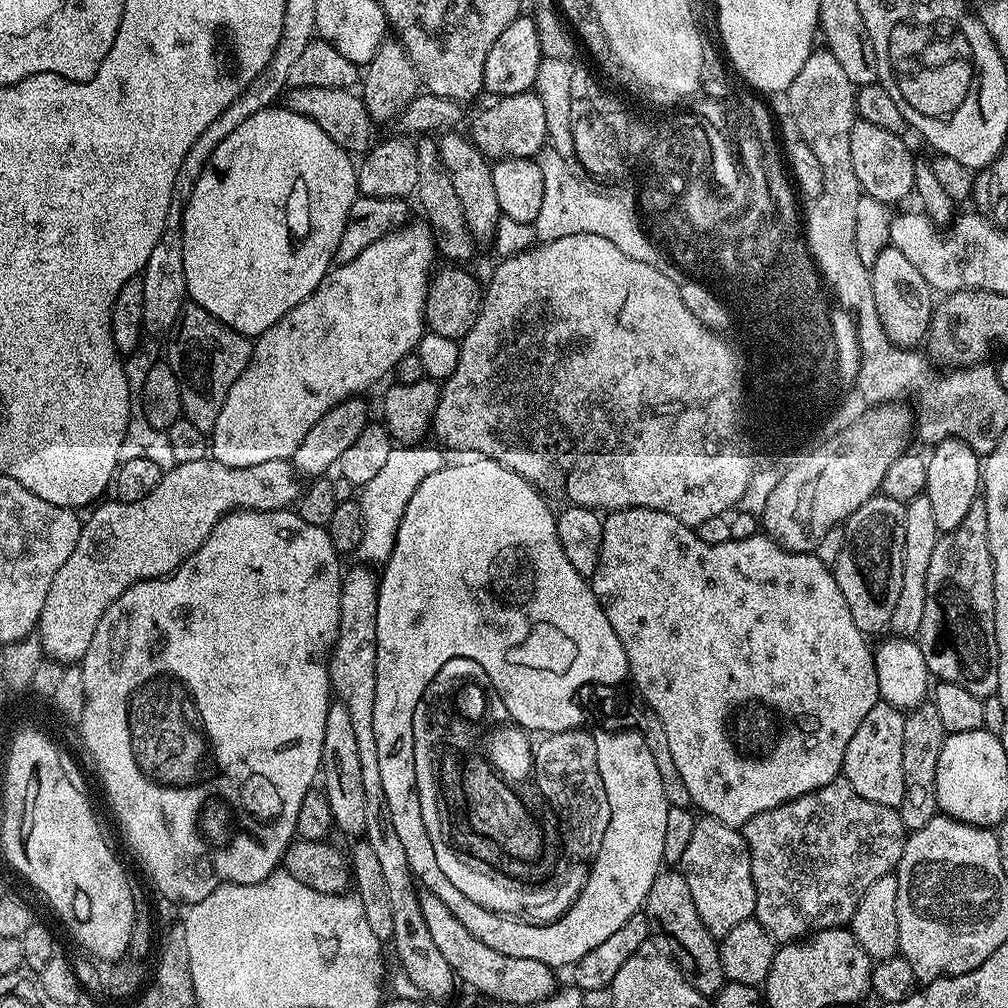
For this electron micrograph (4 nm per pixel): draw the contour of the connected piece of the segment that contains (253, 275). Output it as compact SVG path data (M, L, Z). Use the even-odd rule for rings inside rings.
M273 106L258 110L258 114L250 114L234 134L222 138L210 154L198 182L194 182L194 190L184 207L184 225L182 226L182 262L185 264L185 286L187 288L187 299L191 303L202 306L214 318L218 318L226 326L230 326L235 332L249 338L261 336L274 322L278 322L298 302L302 302L315 290L322 278L327 276L333 267L338 250L338 242L342 242L342 234L346 230L346 218L350 214L350 206L354 206L358 195L356 187L357 165L352 164L353 157L318 122L310 122L302 114L294 114L289 108L283 106Z

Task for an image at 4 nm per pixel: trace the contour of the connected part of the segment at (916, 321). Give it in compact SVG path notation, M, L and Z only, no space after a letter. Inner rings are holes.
M891 246L882 249L870 271L872 301L890 340L900 348L915 349L923 345L928 330L932 327L934 311L934 293L926 282L926 278L922 278L922 274L906 258L906 254L902 254L902 250Z

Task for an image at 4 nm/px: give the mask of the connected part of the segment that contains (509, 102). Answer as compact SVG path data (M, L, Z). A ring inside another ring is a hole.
M530 91L502 96L492 103L496 104L490 105L485 112L478 113L472 124L470 139L478 151L492 162L505 158L527 160L539 157L549 143L542 98L535 91Z

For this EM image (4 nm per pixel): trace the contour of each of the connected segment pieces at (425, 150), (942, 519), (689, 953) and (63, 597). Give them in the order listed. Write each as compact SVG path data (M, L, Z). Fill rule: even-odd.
M420 138L415 141L418 154L418 186L415 199L420 199L420 208L424 211L423 219L432 232L432 240L436 243L436 251L448 262L468 262L478 248L478 242L470 234L466 226L466 214L462 214L462 202L458 202L458 193L454 190L454 182L450 182L450 174L440 157L440 145L435 139Z
M943 440L927 453L928 470L923 495L930 498L934 519L938 522L938 530L943 534L952 532L962 526L962 518L966 518L970 506L982 492L982 460L978 453L961 440Z
M662 870L654 878L654 886L650 886L650 894L644 899L643 911L668 935L672 943L671 955L688 977L689 982L700 992L701 996L715 998L724 989L726 977L722 970L720 945L717 937L702 926L702 918L698 918L698 909L694 907L694 898L690 898L690 886L686 886L686 878L679 870Z
M209 458L202 462L173 463L171 467L169 472L167 469L161 475L158 486L154 486L146 498L138 498L138 502L122 502L112 498L109 504L97 503L87 513L88 520L86 516L81 523L74 551L70 553L70 558L66 558L66 562L62 562L62 570L54 574L54 582L50 582L50 594L46 594L46 606L42 606L38 635L45 657L58 660L65 666L83 661L86 653L92 650L94 630L100 628L100 619L108 607L115 604L126 589L139 585L142 580L171 576L181 564L196 555L199 548L203 548L214 526L219 524L223 516L241 510L261 514L288 510L302 495L301 477L287 460L258 462L258 466L235 468L222 466L222 462Z

